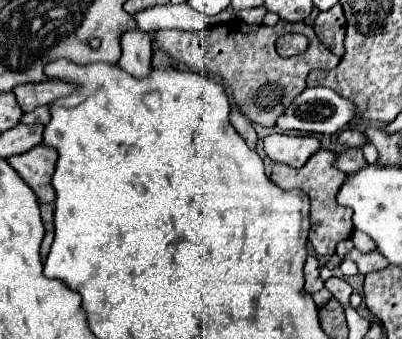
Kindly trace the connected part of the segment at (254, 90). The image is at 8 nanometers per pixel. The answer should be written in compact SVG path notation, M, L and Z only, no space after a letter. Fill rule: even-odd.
M229 21L213 25L205 31L179 31L165 29L155 33L157 47L189 67L197 67L227 83L235 105L253 123L263 127L275 127L277 117L295 101L295 97L307 87L305 79L313 69L333 69L339 65L339 57L333 55L315 35L307 23L279 21L275 27L247 25L243 21ZM285 33L301 33L309 39L309 47L293 57L281 57L275 49L277 37Z

